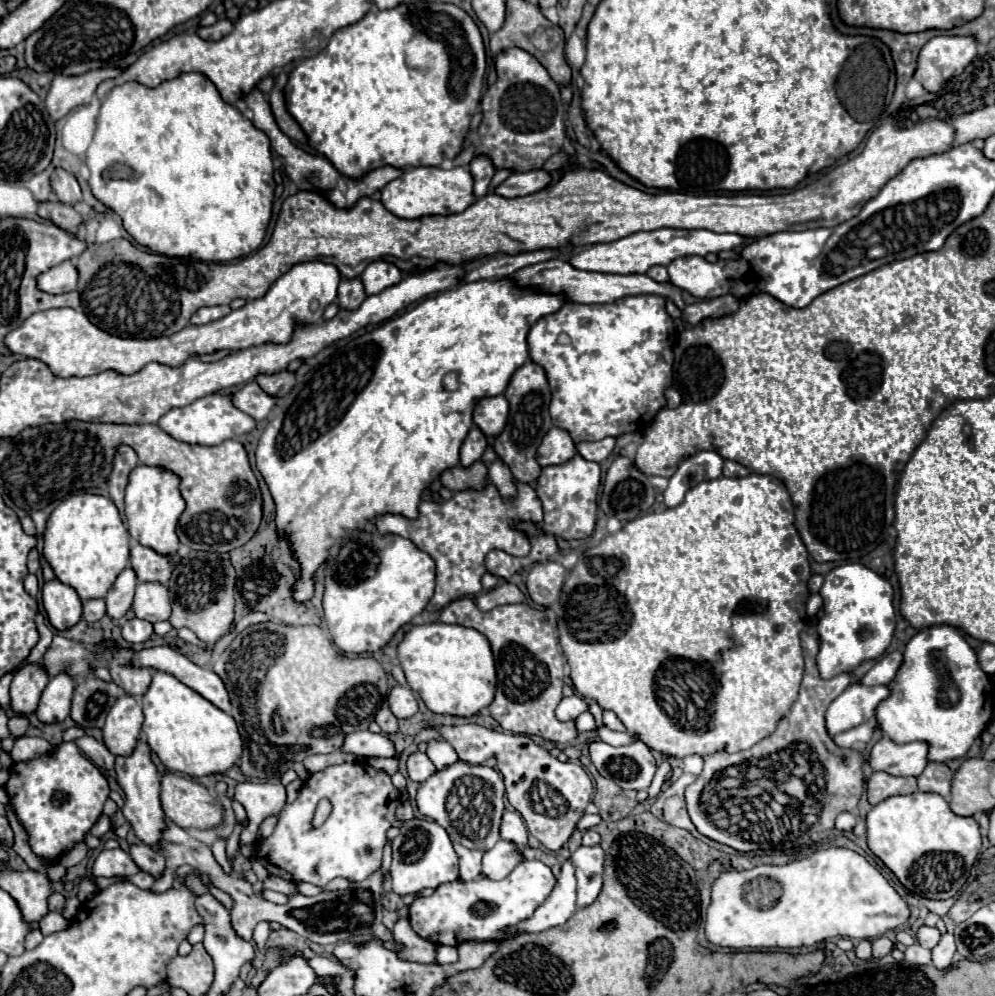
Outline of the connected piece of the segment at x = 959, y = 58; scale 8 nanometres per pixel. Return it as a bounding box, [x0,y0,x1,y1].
[913,37,977,93]

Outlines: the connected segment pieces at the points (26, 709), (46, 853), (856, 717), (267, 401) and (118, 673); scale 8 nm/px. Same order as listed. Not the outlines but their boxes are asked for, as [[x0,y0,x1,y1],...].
[[11,663,49,715],[5,743,109,861],[825,685,889,737],[231,381,277,421],[109,665,151,697]]

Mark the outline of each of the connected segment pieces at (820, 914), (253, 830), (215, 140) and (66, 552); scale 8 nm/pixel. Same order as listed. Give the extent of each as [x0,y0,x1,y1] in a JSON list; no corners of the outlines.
[[707,847,909,951],[235,783,285,846],[85,73,275,263],[43,495,129,601]]

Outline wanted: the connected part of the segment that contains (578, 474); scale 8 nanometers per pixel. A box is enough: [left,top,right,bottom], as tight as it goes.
[537,455,601,541]

